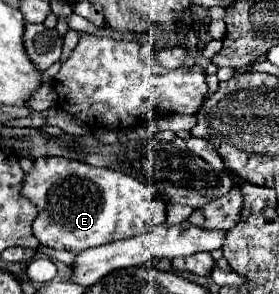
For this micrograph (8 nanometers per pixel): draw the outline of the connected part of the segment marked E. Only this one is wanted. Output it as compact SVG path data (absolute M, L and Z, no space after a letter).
M37 158L25 174L21 194L33 202L37 216L35 238L49 248L83 252L93 246L117 242L147 232L151 224L165 222L165 202L139 180L107 168L93 168L67 158Z

